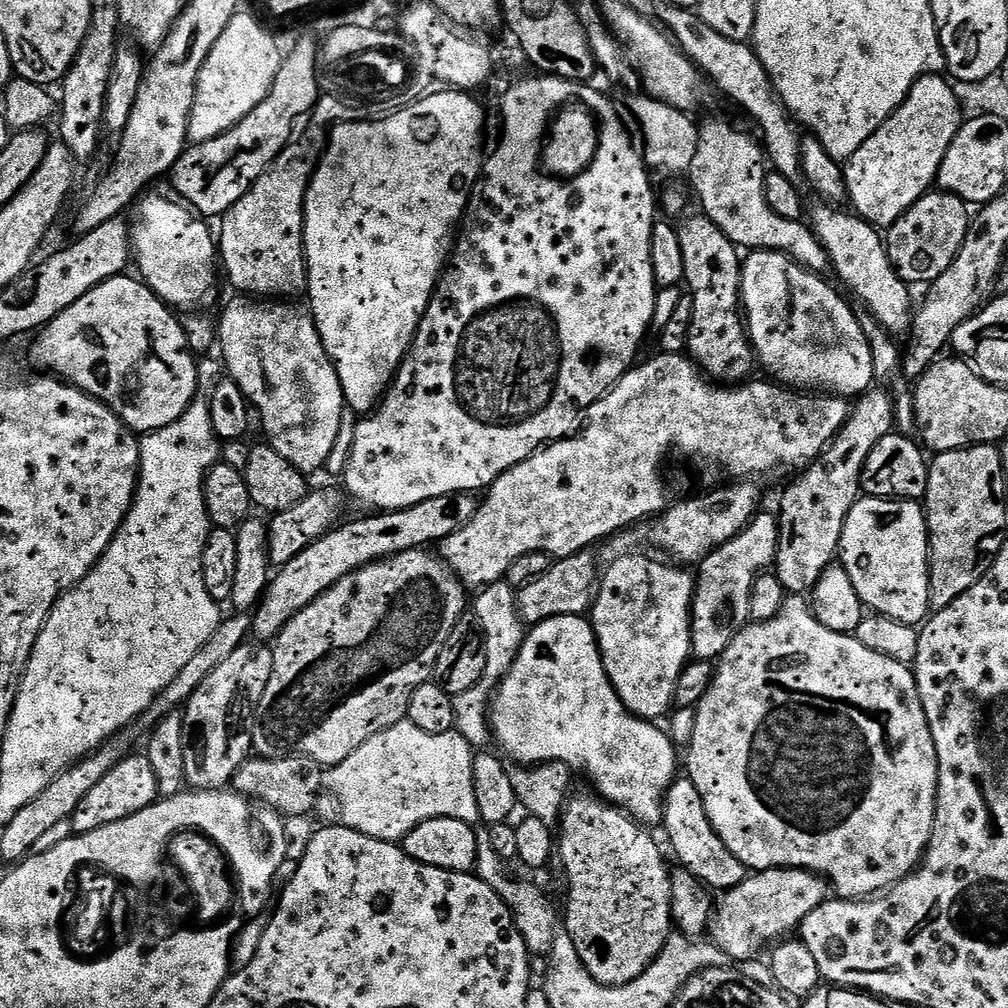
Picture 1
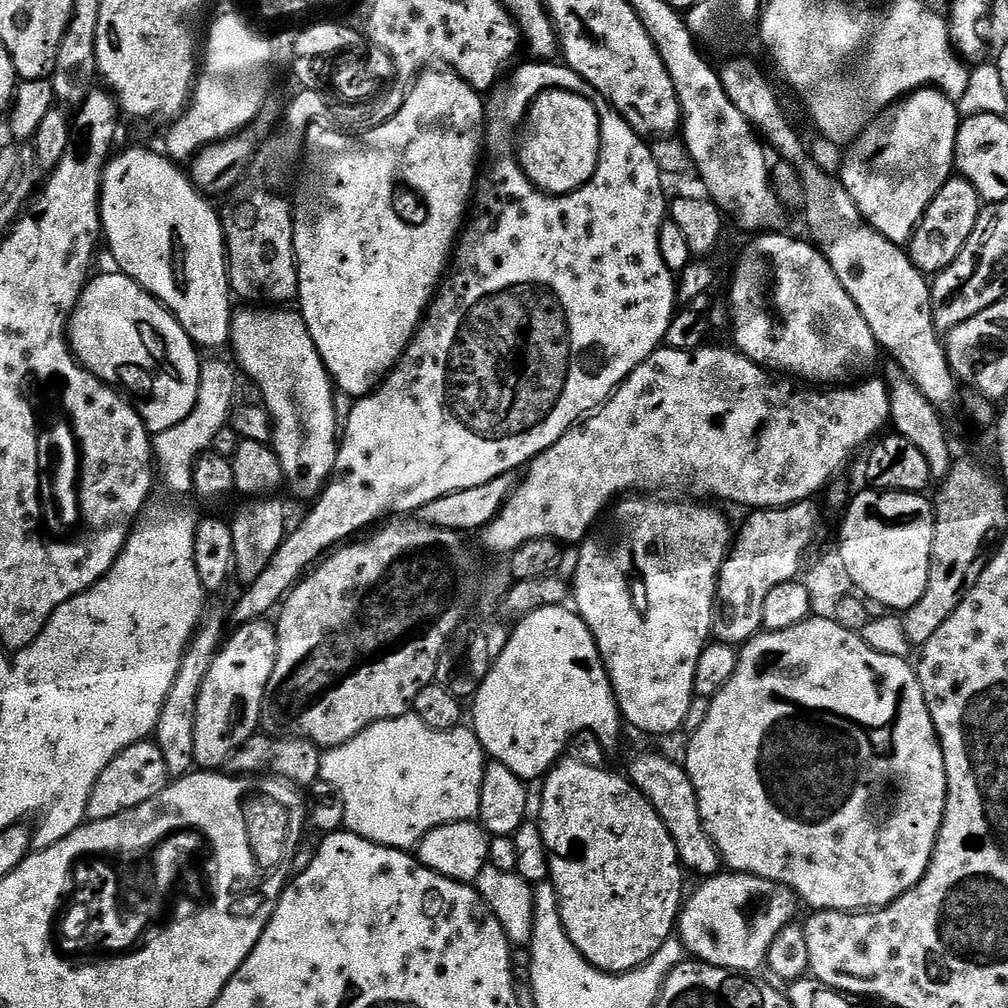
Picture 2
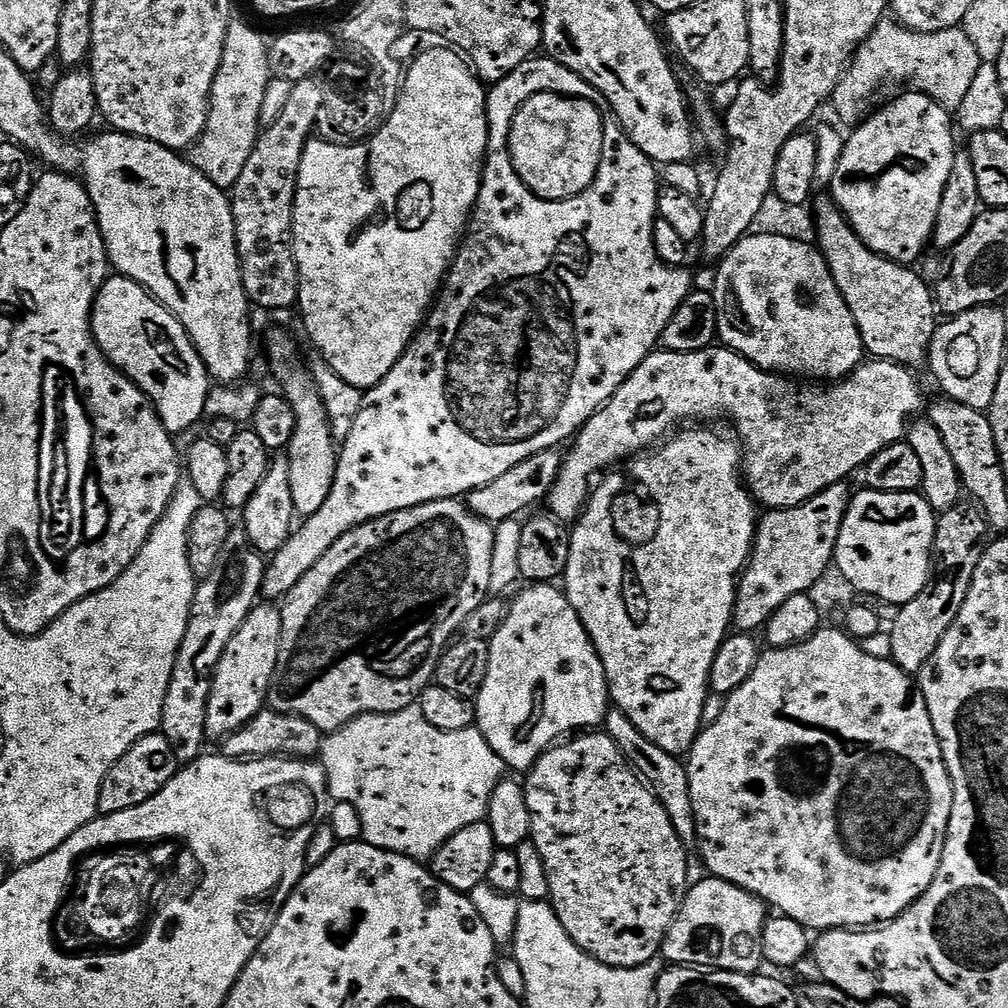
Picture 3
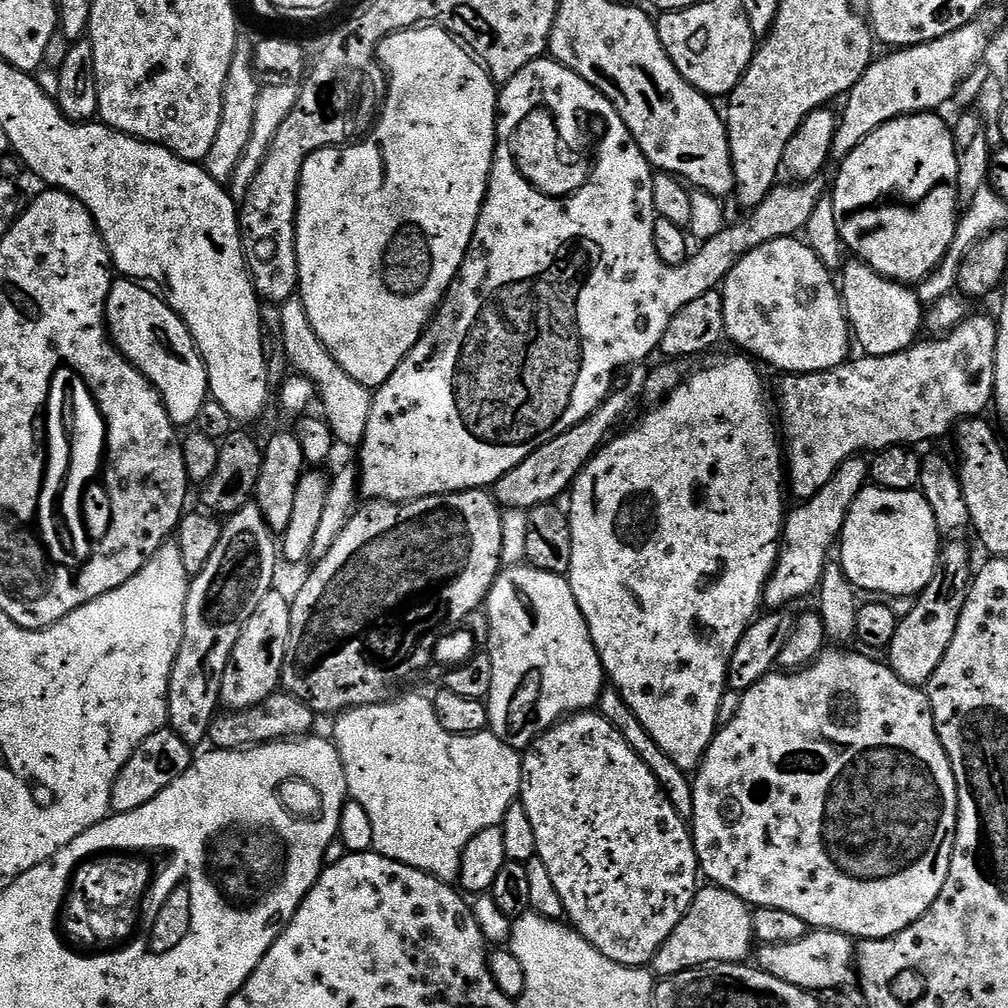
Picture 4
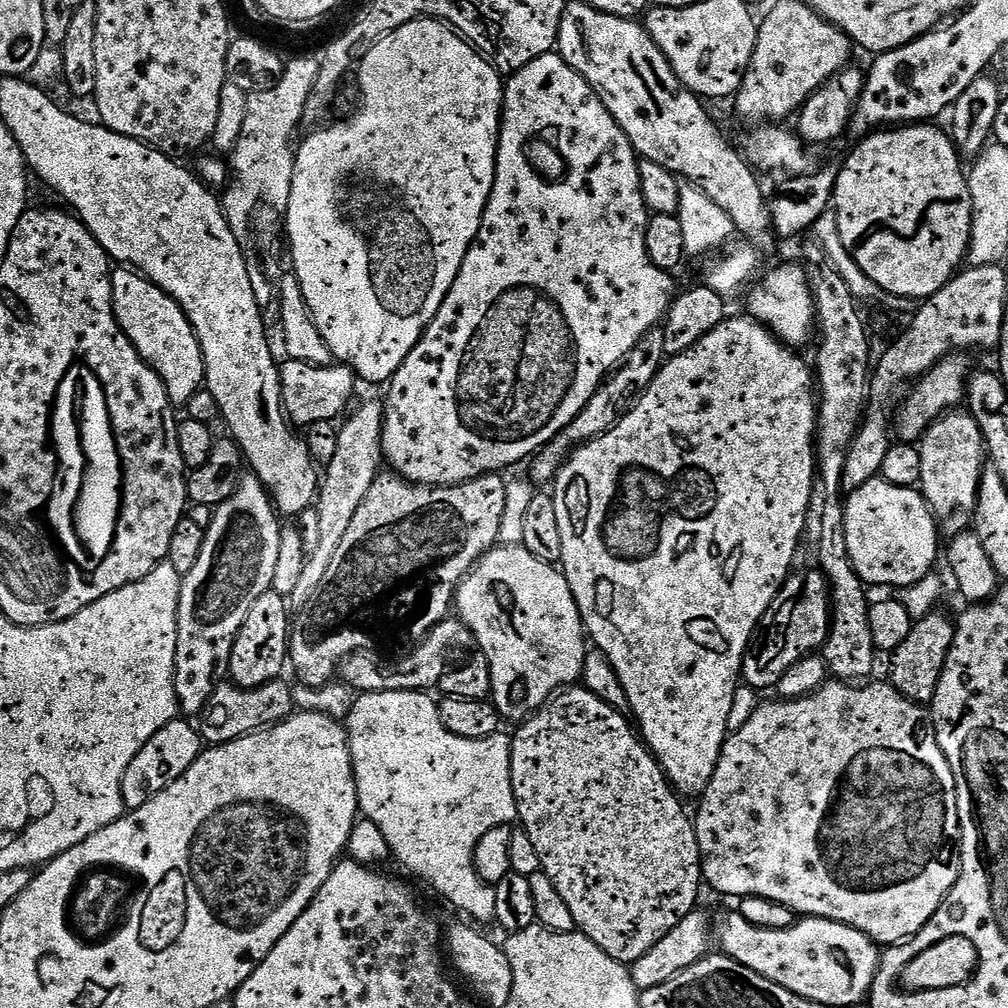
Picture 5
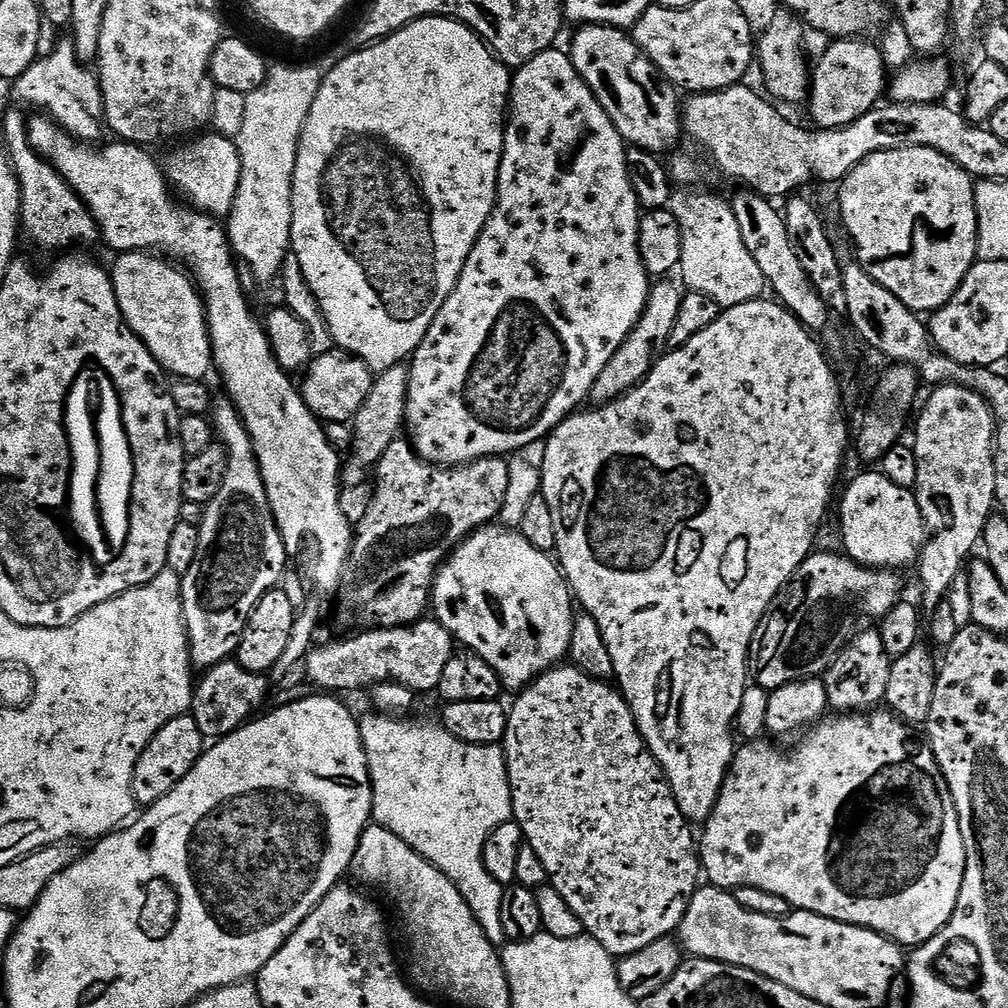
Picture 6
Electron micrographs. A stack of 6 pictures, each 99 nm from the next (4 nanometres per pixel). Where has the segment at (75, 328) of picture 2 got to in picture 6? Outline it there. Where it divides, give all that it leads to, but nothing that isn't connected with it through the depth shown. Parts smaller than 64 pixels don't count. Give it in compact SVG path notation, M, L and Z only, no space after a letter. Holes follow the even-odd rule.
M151 251L122 252L115 259L116 265L111 265L110 268L112 285L124 321L132 327L133 334L146 345L165 373L172 375L173 372L173 377L186 380L204 380L208 368L210 372L213 367L212 340L208 336L208 314L204 306L204 297L200 295L193 277L183 267Z

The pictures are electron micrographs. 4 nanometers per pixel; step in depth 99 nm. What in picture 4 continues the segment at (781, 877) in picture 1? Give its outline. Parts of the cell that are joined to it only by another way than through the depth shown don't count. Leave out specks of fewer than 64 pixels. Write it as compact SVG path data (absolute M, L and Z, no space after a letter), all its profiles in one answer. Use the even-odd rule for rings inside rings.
M701 887L697 891L688 913L681 918L678 926L674 926L666 942L652 957L650 968L657 977L677 976L685 968L698 968L710 964L738 964L749 959L753 951L752 944L754 945L752 912L749 905L730 894L730 890L707 887Z

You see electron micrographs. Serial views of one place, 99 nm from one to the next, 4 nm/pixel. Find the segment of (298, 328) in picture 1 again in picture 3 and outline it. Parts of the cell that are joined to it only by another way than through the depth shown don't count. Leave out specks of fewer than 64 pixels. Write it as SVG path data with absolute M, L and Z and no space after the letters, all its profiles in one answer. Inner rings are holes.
M272 332L268 336L268 360L272 363L272 372L280 383L279 391L293 408L296 425L292 440L286 449L296 515L307 518L322 510L322 502L330 498L330 490L336 477L338 443L331 434L331 422L328 421L326 406L319 396L319 390L312 379L305 361L300 361L300 352L296 344L284 332Z

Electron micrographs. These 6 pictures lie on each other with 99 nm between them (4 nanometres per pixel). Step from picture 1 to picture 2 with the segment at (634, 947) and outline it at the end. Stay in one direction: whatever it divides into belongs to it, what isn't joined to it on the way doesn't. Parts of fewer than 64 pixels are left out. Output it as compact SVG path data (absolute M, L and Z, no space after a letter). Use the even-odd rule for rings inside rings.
M561 759L543 777L543 780L545 779L544 789L540 792L540 817L538 817L542 840L548 851L550 880L556 885L560 898L560 917L570 942L574 942L574 946L578 946L581 954L595 968L599 968L602 972L632 972L636 968L644 967L644 963L673 935L682 905L686 900L686 891L684 892L686 869L680 863L680 855L674 846L674 838L670 838L670 830L666 830L662 818L658 818L652 803L639 788L633 785L627 775L620 773L619 776L616 772L607 772L604 768L595 768L592 764L583 764L580 760L568 759Z

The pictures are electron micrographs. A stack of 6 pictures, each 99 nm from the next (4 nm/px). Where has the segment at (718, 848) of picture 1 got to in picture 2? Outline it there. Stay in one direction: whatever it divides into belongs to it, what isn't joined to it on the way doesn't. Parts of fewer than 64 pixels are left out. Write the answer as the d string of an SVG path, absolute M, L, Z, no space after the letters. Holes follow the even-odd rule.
M636 752L628 760L626 775L635 787L647 796L654 806L658 818L670 830L670 838L674 838L674 846L680 855L680 863L689 873L697 872L700 878L711 878L721 871L720 852L711 838L704 833L704 823L698 810L696 791L690 782L688 772L683 763L671 760L660 752Z

